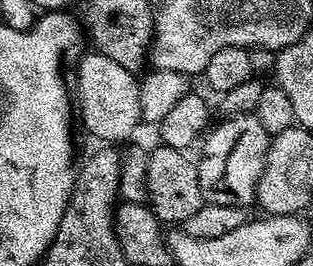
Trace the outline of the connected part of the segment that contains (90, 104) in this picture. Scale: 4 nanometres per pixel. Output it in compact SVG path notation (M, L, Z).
M89 52L80 62L80 67L76 70L76 86L74 82L74 94L80 97L78 102L78 118L84 121L84 126L96 138L101 138L104 144L127 143L132 133L136 130L136 125L141 125L140 117L140 84L137 75L132 74L122 64L114 64L110 56L102 56L95 52Z

